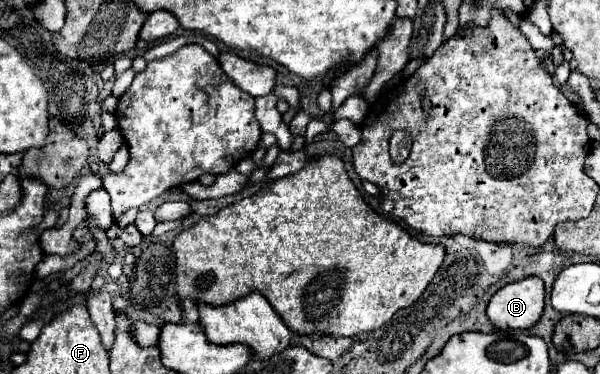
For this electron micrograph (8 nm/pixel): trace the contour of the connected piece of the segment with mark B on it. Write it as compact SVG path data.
M538 277L504 285L488 303L488 319L500 331L530 329L544 309L544 283Z

